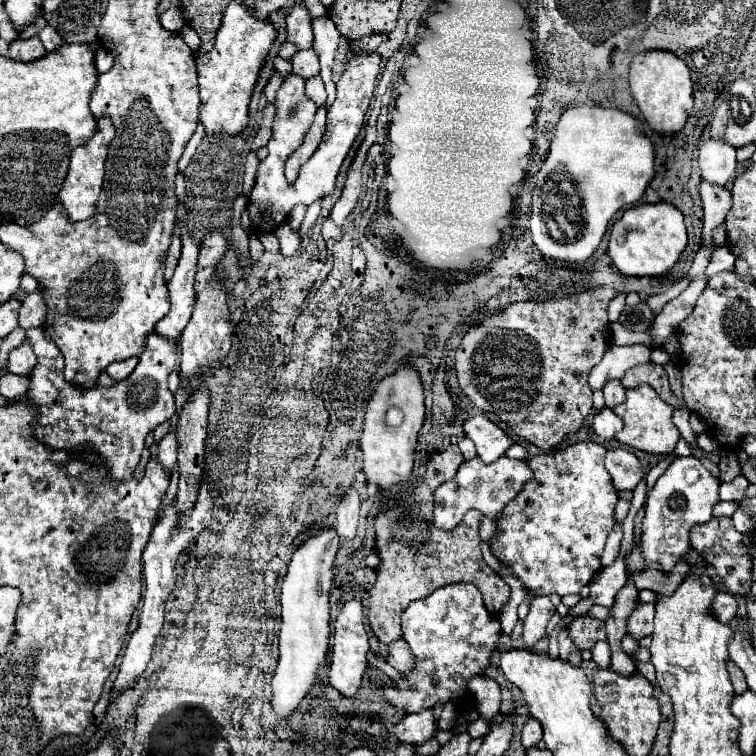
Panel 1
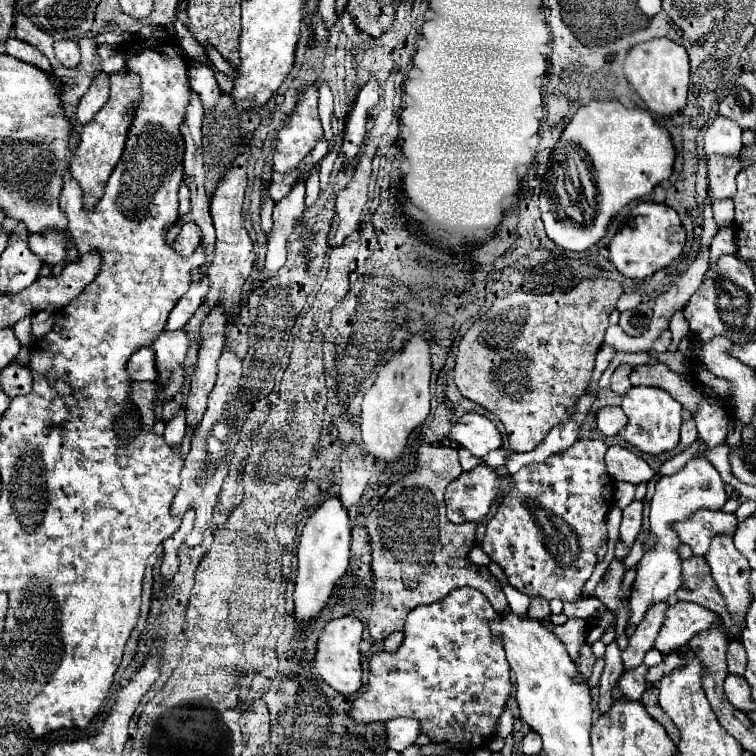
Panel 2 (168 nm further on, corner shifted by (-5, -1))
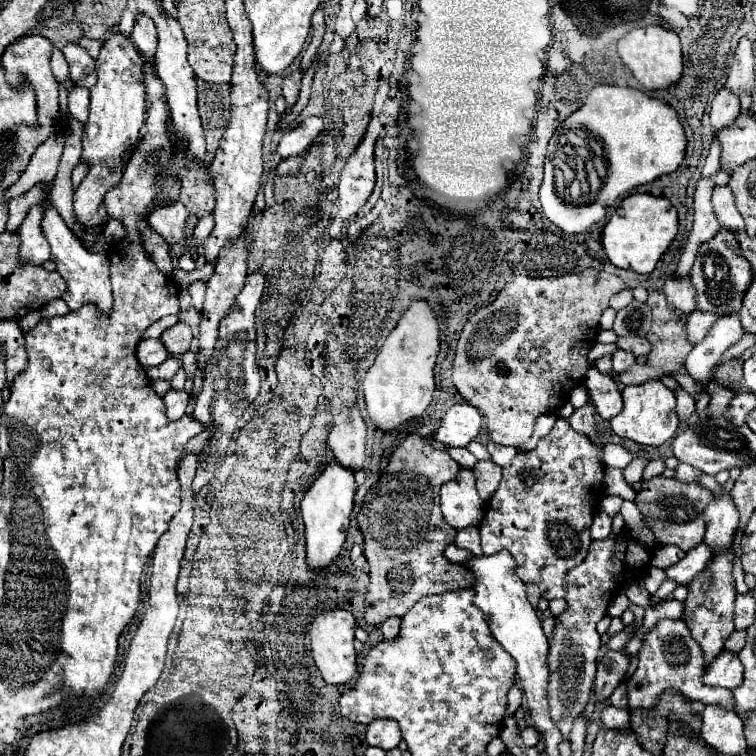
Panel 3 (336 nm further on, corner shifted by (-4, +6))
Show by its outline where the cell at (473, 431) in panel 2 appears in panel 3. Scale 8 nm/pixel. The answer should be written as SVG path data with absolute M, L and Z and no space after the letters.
M468 403L452 405L442 417L440 429L434 433L448 447L466 447L482 431L482 415Z

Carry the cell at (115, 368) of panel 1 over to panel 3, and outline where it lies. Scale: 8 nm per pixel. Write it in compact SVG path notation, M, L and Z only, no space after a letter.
M142 339L136 347L136 355L142 367L154 367L168 359L168 351L162 347L160 339Z

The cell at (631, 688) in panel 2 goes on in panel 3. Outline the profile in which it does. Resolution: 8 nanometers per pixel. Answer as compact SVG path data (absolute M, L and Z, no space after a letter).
M628 681L620 683L620 687L616 687L616 691L610 695L610 703L612 703L614 707L628 709Z

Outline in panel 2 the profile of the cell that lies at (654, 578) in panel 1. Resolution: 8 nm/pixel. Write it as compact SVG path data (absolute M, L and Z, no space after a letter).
M691 556L685 560L685 584L681 590L677 590L679 600L689 600L695 602L707 610L713 610L715 614L721 616L723 626L731 636L739 634L739 624L731 618L725 600L721 598L721 592L717 590L717 584L713 582L709 574L709 566L705 558Z

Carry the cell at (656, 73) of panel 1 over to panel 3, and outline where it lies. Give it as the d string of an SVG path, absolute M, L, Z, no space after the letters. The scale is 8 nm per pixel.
M658 25L634 29L618 41L618 55L624 61L624 65L632 71L632 75L640 81L640 85L648 91L668 89L682 79L682 45L680 37L670 29Z

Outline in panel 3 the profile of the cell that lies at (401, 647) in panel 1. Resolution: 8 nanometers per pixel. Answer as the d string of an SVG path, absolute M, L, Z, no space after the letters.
M390 617L390 619L386 619L380 629L382 629L384 639L394 639L394 637L398 635L398 631L400 631L400 617Z

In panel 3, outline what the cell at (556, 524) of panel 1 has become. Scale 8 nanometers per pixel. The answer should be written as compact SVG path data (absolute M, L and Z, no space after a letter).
M558 417L558 421L554 423L552 431L550 431L542 441L538 441L536 449L518 453L518 455L514 457L512 465L510 465L510 467L504 467L504 475L502 475L500 487L498 487L498 491L494 493L494 497L488 501L488 505L486 505L486 515L484 515L482 523L480 523L480 537L482 537L482 551L484 551L484 555L494 555L494 553L500 553L502 549L510 551L510 553L514 555L514 559L516 559L516 573L520 575L520 579L522 579L524 583L534 583L534 585L538 585L540 591L542 591L542 597L548 599L548 601L554 599L554 597L564 597L564 595L566 595L566 575L568 575L568 571L574 569L576 565L580 565L580 563L584 561L584 557L586 557L586 553L588 553L588 547L590 547L590 543L592 543L592 537L590 537L592 519L594 519L594 515L596 515L596 511L598 511L600 501L604 499L604 483L602 483L602 481L604 481L604 465L600 463L600 449L598 449L598 445L596 445L592 439L588 439L586 435L576 433L566 419Z

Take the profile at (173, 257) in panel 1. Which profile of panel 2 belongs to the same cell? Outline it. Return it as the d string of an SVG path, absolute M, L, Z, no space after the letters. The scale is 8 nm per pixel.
M185 222L181 226L181 232L173 244L177 254L182 257L190 256L201 242L201 234L199 234L199 226L195 222Z

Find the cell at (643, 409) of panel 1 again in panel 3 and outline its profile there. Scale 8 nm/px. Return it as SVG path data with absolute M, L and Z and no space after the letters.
M646 381L642 385L628 385L622 391L624 409L620 415L610 419L610 427L616 435L632 439L642 445L662 445L674 437L678 429L676 417L676 395L662 381Z

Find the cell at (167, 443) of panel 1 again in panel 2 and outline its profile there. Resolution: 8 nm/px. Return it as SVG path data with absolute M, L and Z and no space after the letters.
M181 408L181 410L165 424L165 434L163 434L165 442L167 442L169 446L181 444L181 440L183 440L183 436L185 436L185 428L187 428L187 420L185 420L185 410Z

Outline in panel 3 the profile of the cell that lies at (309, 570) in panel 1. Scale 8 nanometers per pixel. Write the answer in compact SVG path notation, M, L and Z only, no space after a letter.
M332 461L304 495L300 511L306 525L306 563L310 571L322 571L324 567L332 565L340 555L350 527L354 493L354 471L342 467L338 461Z

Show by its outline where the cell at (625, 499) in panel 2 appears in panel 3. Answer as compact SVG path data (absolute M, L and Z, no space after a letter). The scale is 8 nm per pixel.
M634 459L634 461L624 469L624 479L626 479L628 485L634 485L634 483L638 483L638 481L642 479L642 471L644 471L646 463L648 463L646 459Z

